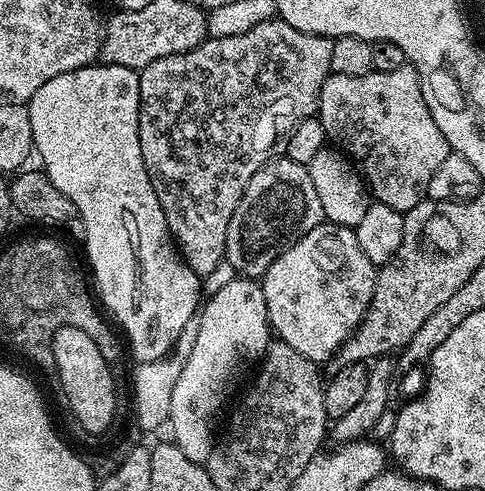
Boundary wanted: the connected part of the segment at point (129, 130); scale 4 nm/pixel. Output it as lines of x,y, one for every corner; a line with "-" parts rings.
107,64
83,66
74,72
62,72
62,76
54,76
54,80
46,80
46,84
42,84
42,88
27,99
26,105
30,112
32,144
38,158
40,154
44,161
42,169
54,188
71,200
78,222
84,225
84,246
88,249
88,262
96,277
95,289
103,309
120,321
121,331
124,329
128,333
126,346
132,349
136,362
149,362
166,356
178,336
182,336
182,328
186,328
186,324
193,321
201,309
202,278
184,263
172,241
162,204
158,204
154,184
150,184
150,176
142,160
138,140
139,73

